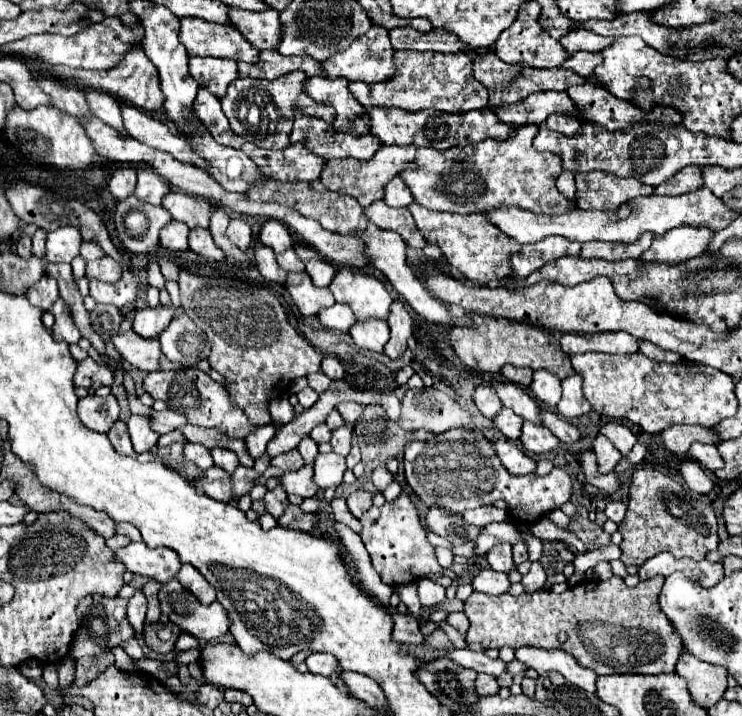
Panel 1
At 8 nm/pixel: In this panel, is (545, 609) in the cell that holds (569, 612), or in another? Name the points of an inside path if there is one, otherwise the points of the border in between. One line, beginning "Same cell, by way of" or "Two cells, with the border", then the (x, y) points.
Same cell, by way of (560, 618)

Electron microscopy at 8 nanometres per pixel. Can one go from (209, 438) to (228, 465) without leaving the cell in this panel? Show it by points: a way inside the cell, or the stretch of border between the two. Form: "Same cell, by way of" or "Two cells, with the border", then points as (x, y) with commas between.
Two cells, with the border (211, 450), (215, 447), (220, 447), (221, 449), (228, 449), (229, 451), (233, 451), (233, 453), (237, 454), (240, 464)

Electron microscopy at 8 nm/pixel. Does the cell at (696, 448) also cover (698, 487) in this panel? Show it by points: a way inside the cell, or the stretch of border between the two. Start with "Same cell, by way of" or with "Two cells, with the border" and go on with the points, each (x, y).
Two cells, with the border (687, 458), (691, 458), (695, 461), (698, 461), (698, 464), (701, 464), (706, 470), (708, 470), (708, 472), (712, 474)

